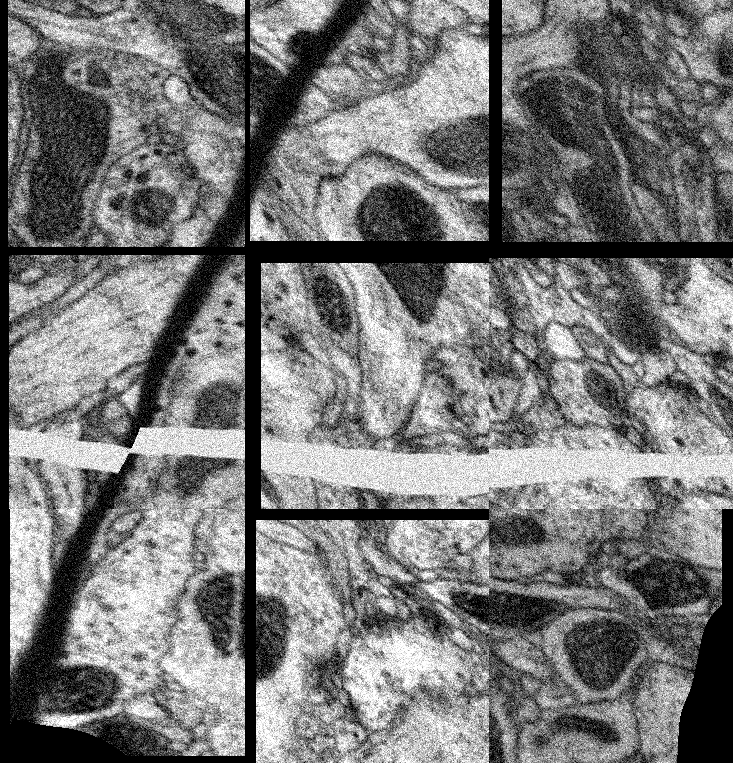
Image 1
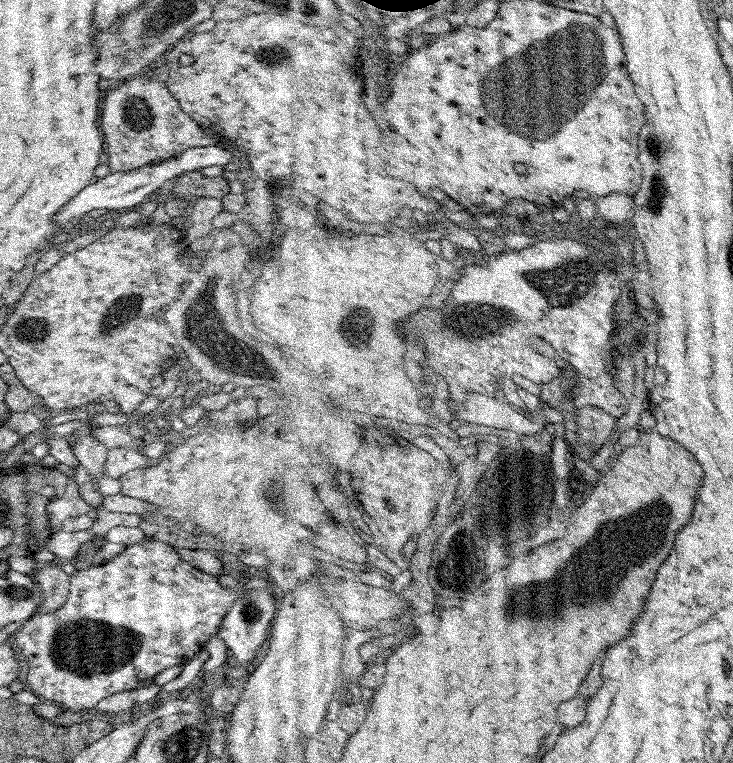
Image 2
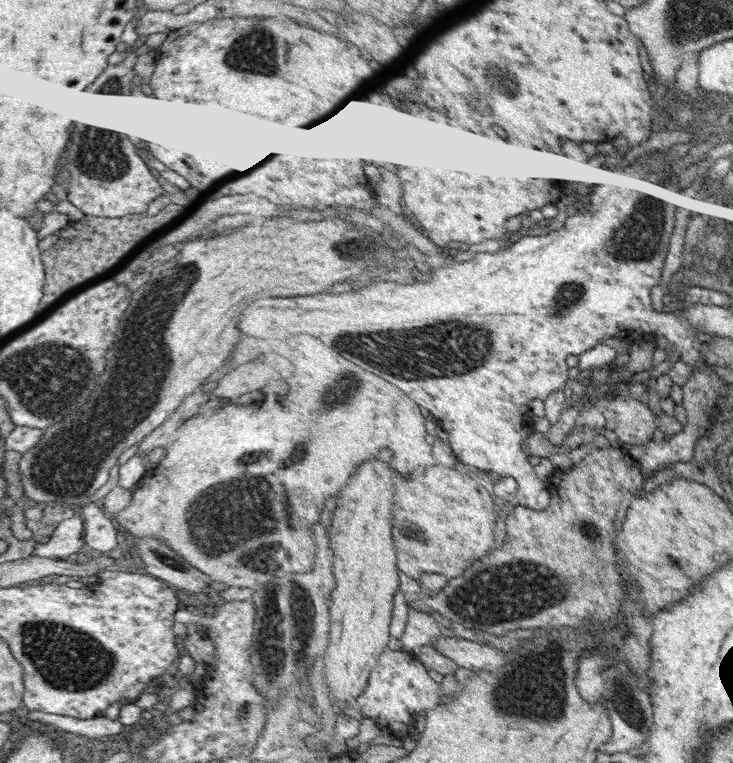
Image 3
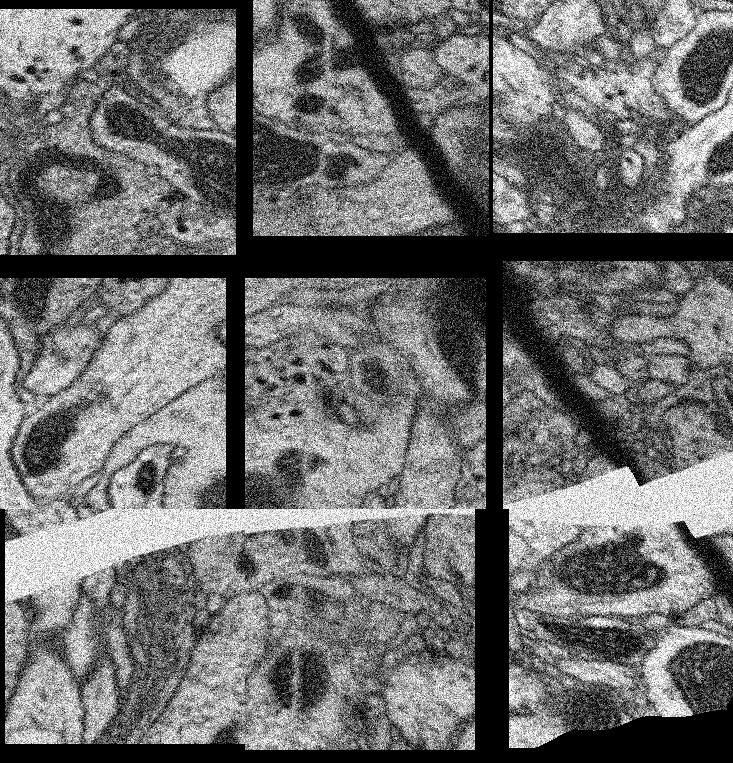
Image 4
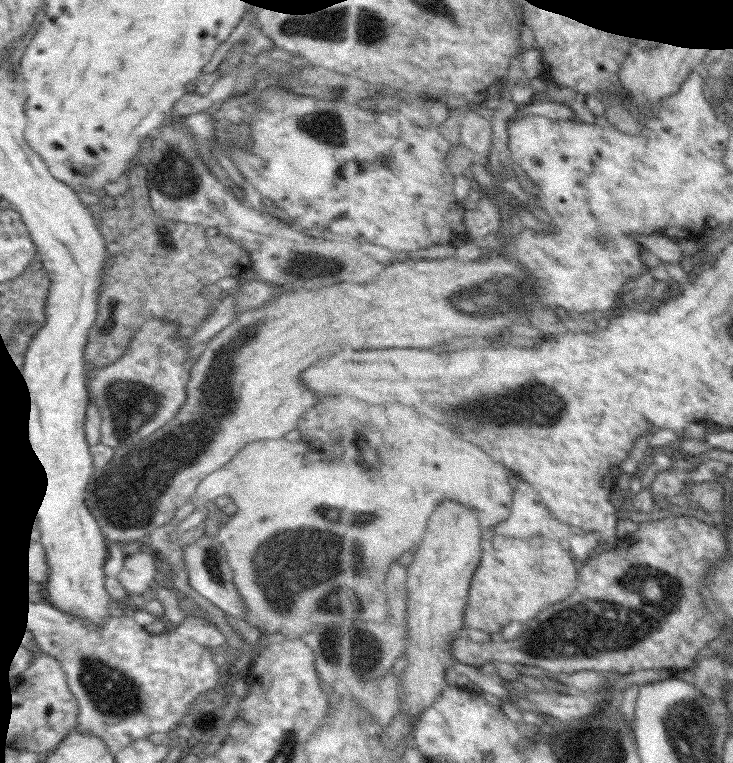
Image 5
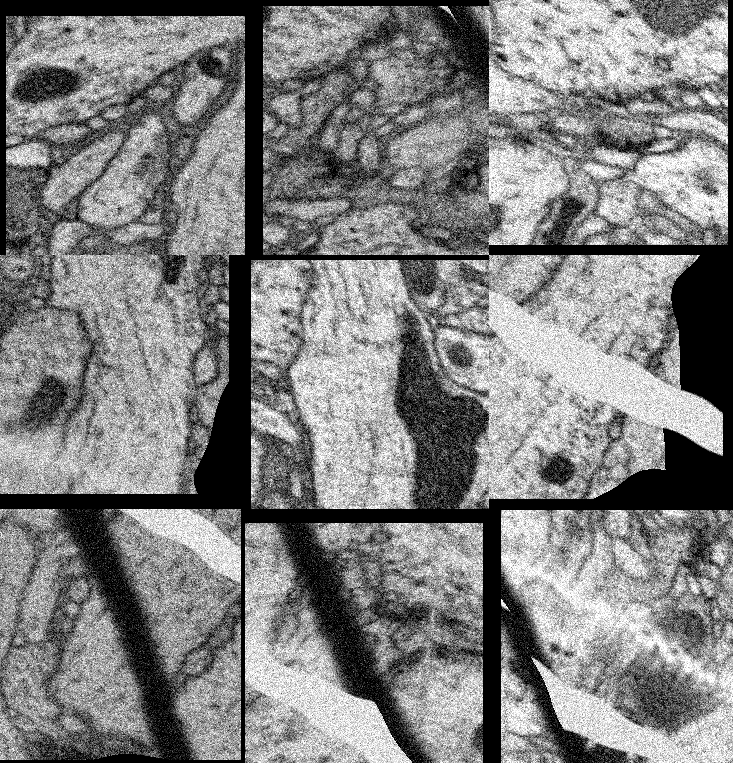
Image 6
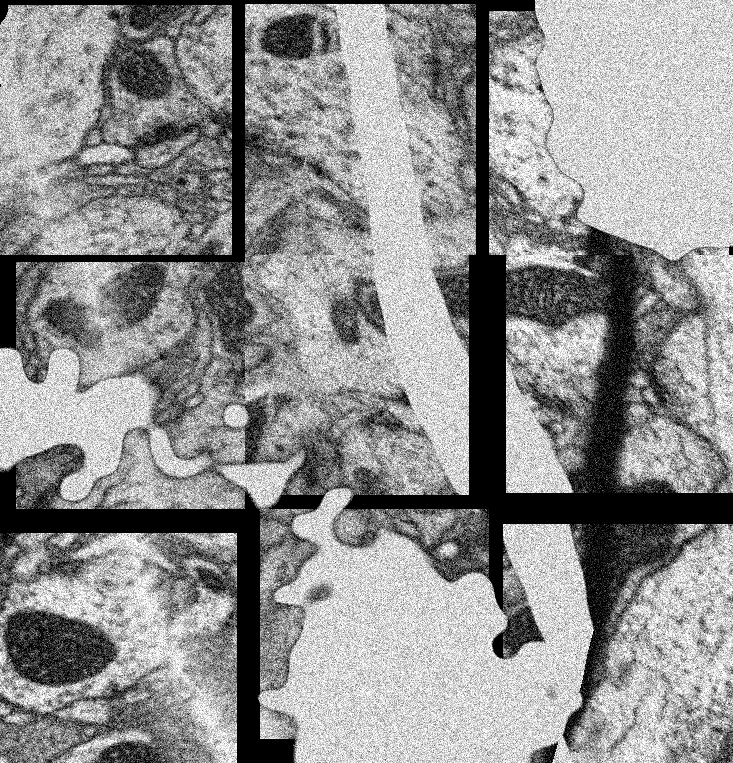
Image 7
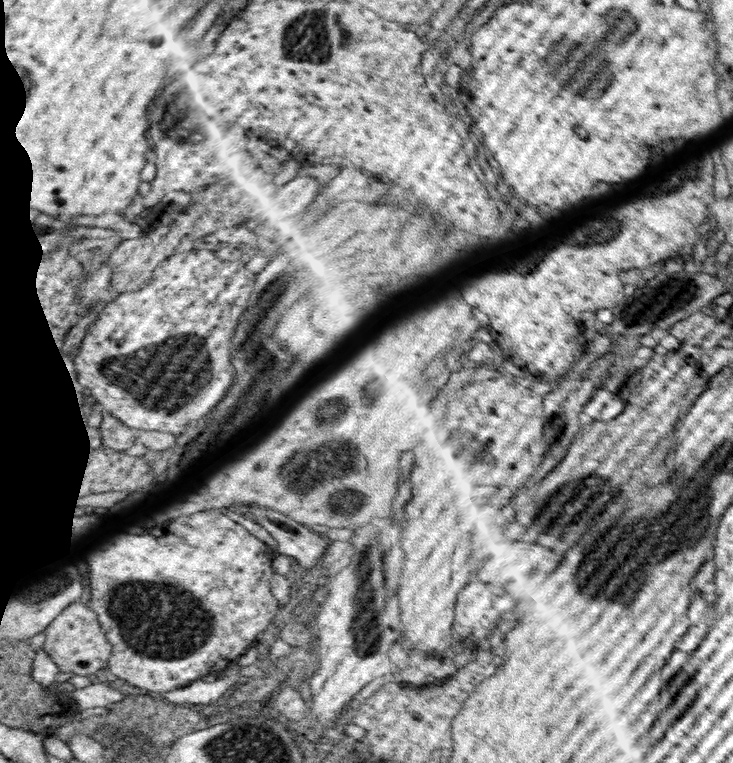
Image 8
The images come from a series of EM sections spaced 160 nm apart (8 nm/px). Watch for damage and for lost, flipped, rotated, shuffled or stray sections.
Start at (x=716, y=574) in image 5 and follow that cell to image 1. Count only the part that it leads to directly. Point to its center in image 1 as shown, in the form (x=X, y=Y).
(x=700, y=525)

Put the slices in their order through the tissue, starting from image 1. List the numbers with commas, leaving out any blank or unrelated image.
1, 4, 5, 3, 8, 7, 2, 6

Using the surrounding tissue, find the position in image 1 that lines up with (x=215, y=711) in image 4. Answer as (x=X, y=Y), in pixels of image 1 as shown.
(x=123, y=628)

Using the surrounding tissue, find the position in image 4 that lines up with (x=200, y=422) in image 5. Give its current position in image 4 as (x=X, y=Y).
(x=135, y=366)

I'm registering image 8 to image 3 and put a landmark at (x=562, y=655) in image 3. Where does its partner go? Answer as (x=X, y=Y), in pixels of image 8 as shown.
(x=645, y=558)

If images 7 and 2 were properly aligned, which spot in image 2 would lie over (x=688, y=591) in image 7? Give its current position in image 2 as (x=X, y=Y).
(x=694, y=588)

